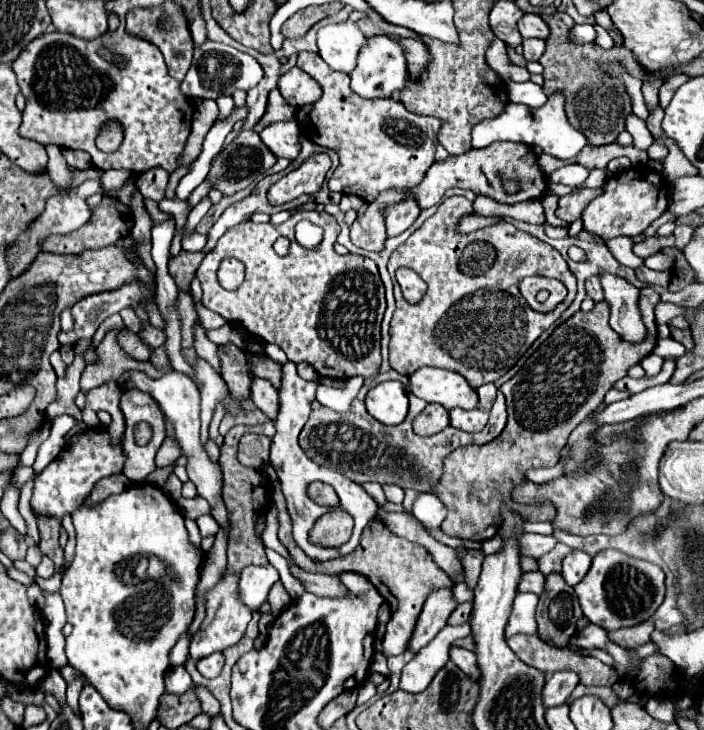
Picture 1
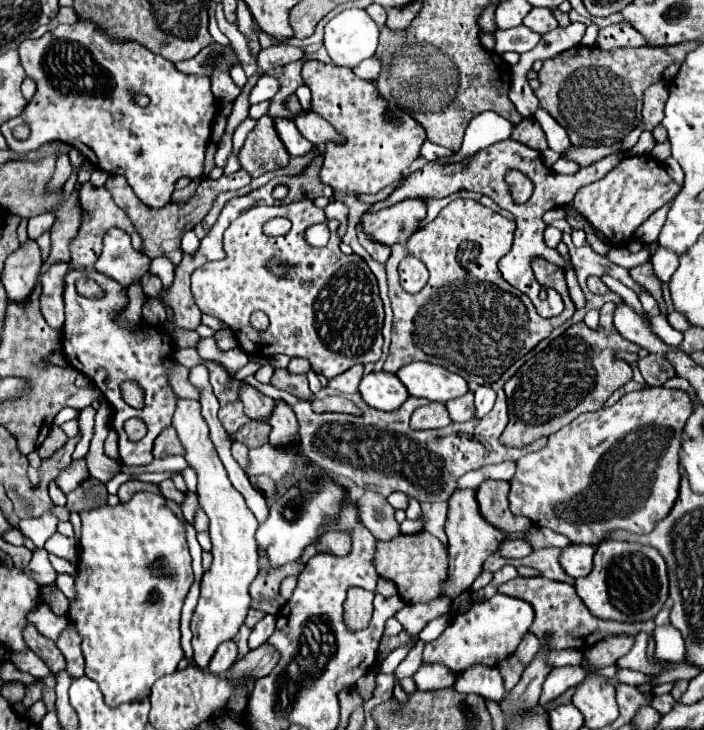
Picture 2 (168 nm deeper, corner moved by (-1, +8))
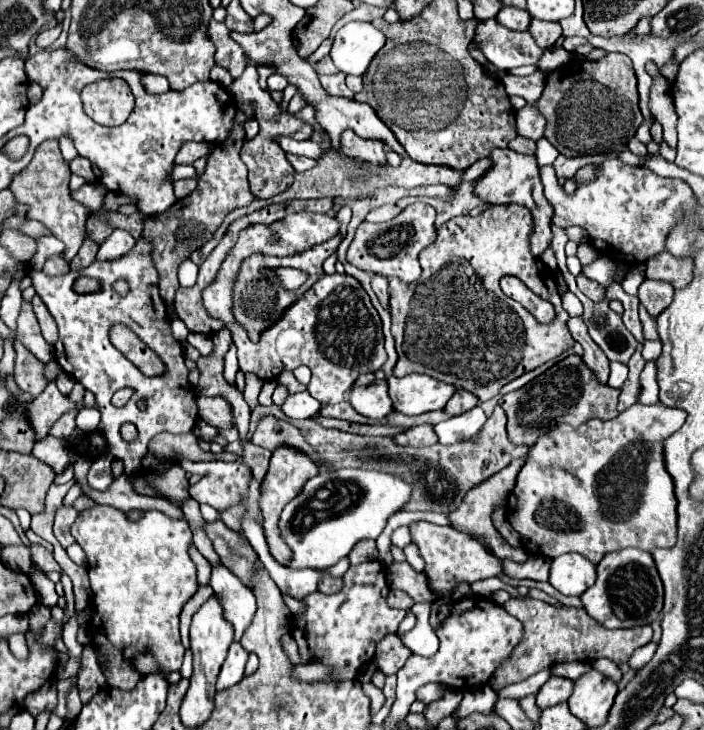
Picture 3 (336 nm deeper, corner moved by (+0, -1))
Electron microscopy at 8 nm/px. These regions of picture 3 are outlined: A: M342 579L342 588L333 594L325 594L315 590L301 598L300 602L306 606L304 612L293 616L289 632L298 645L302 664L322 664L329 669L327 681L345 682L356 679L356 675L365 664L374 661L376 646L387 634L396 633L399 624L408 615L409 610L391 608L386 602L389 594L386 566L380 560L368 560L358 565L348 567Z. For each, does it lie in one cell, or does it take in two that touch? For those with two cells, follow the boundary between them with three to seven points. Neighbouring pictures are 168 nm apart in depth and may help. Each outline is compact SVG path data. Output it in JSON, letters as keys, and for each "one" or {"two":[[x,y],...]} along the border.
{"A":"one"}

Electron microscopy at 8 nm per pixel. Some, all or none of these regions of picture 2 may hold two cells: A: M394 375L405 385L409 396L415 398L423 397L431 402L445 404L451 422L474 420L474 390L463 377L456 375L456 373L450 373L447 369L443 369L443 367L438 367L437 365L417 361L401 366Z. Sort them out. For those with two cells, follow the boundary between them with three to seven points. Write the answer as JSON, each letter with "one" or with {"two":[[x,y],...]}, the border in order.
{"A":{"two":[[472,388],[458,396],[444,403]]}}

